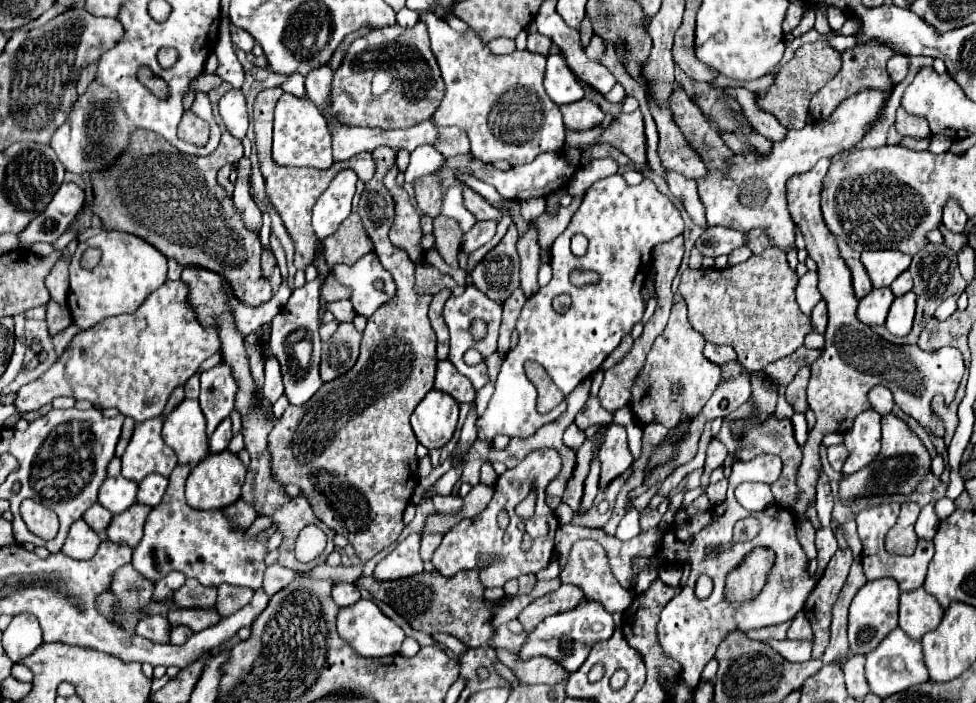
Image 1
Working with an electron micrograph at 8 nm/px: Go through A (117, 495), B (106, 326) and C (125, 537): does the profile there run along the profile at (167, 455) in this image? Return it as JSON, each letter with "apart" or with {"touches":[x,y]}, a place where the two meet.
{"A":{"touches":[129,479]},"B":{"touches":[148,418]},"C":"apart"}

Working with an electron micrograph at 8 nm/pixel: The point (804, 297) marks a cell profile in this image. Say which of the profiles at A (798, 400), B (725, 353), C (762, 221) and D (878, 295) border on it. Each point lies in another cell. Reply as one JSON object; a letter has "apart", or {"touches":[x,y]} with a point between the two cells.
{"A":"apart","B":"apart","C":"apart","D":"apart"}

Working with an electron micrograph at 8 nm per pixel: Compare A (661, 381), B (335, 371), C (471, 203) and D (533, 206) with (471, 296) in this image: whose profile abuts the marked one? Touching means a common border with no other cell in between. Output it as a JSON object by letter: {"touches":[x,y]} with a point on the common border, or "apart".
{"A":"apart","B":"apart","C":"apart","D":"apart"}

